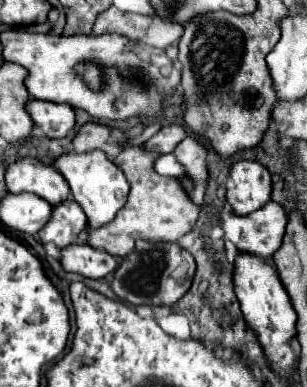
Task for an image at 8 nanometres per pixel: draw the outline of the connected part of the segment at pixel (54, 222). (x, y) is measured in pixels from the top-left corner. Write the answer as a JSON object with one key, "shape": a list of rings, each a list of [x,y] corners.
{"shape":[[[65,200],[53,206],[53,216],[49,224],[37,234],[41,242],[55,242],[59,248],[65,248],[79,240],[79,234],[87,228],[87,216],[75,200]]]}

